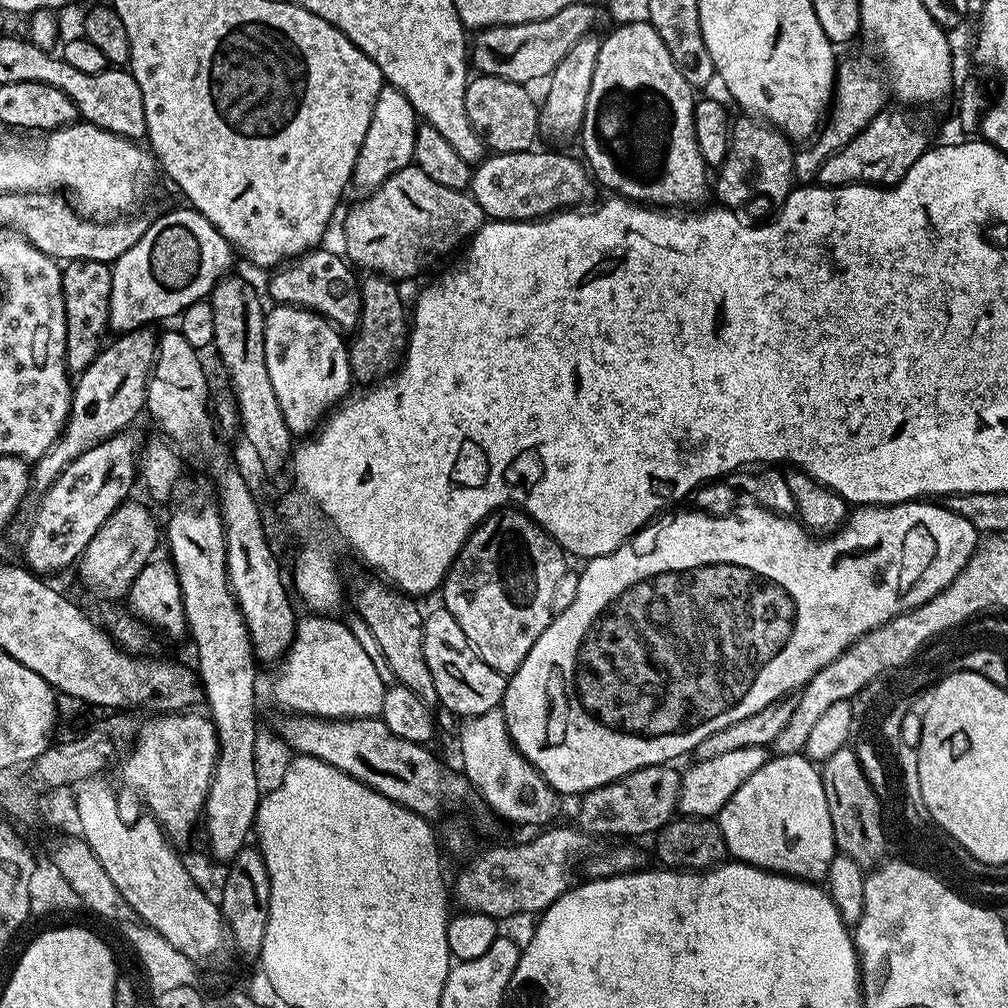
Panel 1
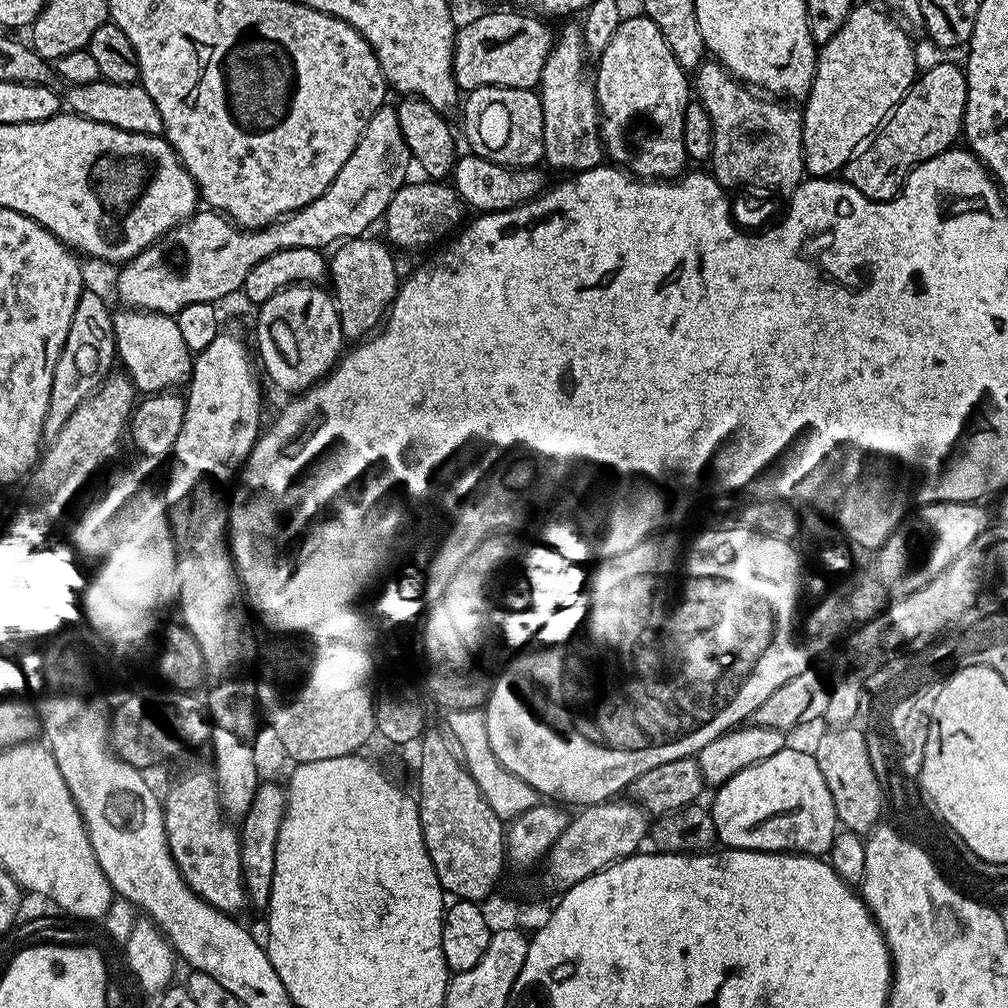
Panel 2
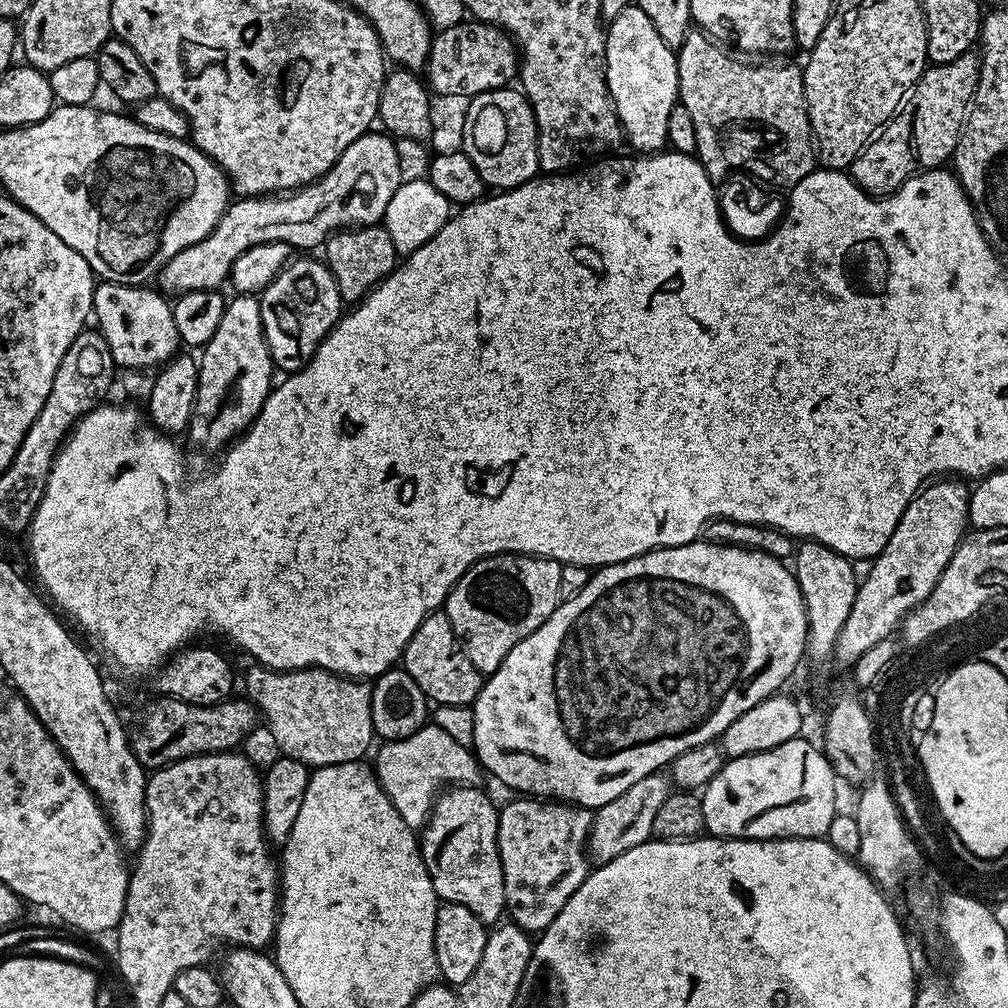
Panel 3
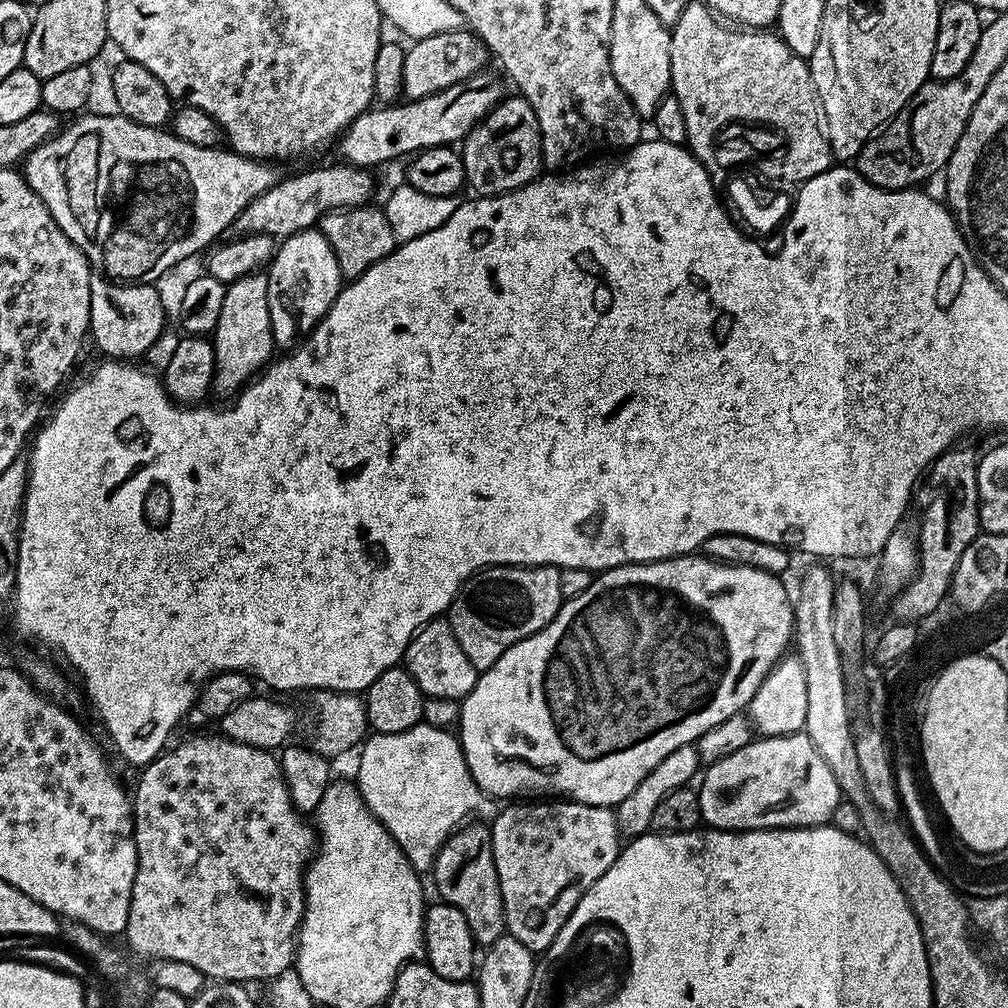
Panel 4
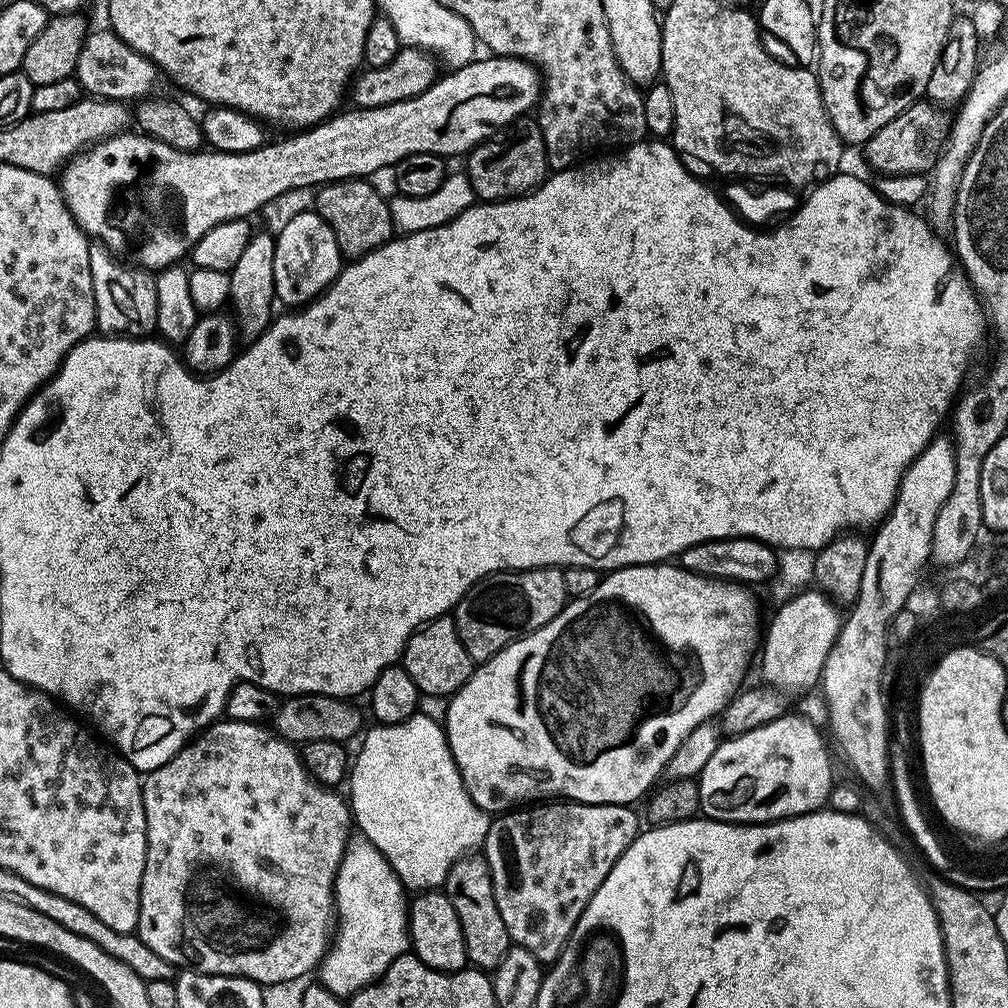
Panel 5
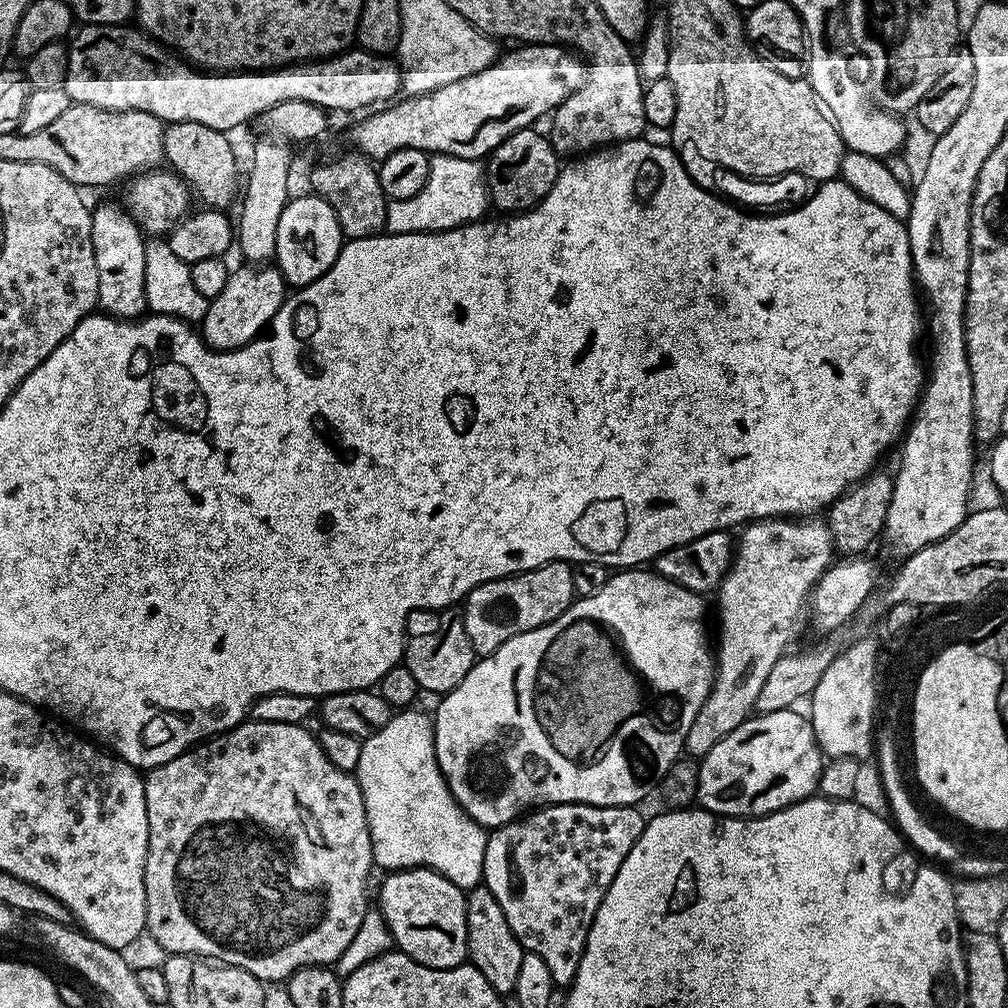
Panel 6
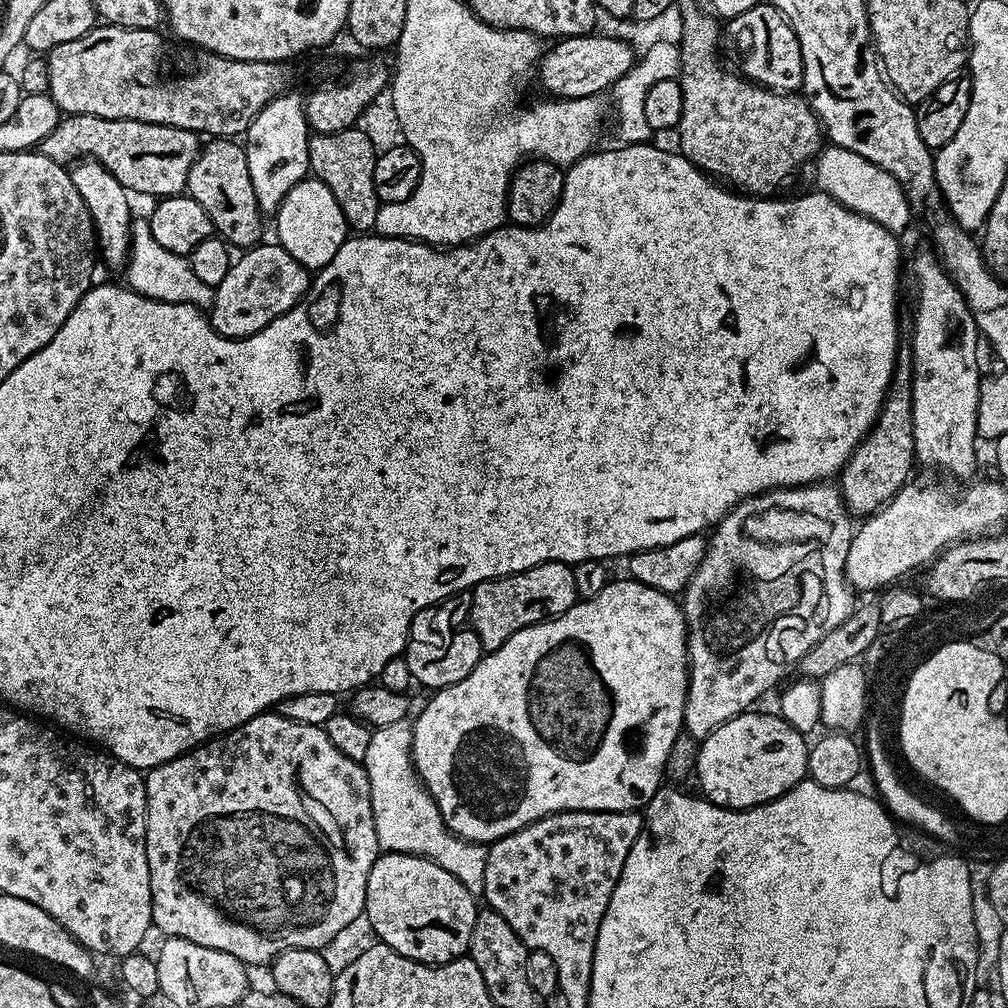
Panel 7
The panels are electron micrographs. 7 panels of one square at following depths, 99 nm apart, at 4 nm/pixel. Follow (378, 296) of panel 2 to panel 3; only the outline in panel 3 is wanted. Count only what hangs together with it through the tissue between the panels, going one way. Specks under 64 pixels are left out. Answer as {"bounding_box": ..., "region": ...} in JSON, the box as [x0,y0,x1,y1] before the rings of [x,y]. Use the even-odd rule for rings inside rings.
{"bounding_box":[322,223,398,306],"region":[[[379,223],[366,224],[359,228],[342,228],[332,233],[322,245],[322,256],[338,286],[341,301],[348,306],[363,300],[371,289],[395,270],[398,263],[394,242]]]}

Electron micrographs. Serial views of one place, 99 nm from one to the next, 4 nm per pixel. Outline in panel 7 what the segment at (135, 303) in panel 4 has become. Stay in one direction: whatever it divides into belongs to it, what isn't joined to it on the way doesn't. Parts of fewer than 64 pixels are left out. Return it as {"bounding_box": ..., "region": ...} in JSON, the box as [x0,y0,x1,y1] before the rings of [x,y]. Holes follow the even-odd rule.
{"bounding_box":[70,159,134,269],"region":[[[81,159],[70,168],[72,181],[82,194],[82,202],[86,202],[86,210],[92,216],[92,227],[96,230],[96,247],[101,261],[104,260],[112,268],[123,269],[128,263],[131,250],[131,224],[134,217],[130,193],[127,188],[106,170],[97,160]]]}

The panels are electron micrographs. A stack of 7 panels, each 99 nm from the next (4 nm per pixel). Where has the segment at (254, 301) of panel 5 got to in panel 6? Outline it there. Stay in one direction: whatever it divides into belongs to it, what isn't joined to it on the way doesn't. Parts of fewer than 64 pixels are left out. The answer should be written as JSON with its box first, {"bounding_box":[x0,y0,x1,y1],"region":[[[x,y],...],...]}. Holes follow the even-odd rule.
{"bounding_box":[238,138,293,266],"region":[[[260,138],[257,141],[252,148],[252,165],[246,168],[246,187],[238,204],[238,209],[240,208],[238,248],[240,244],[241,254],[248,259],[245,261],[260,266],[271,261],[268,259],[275,252],[277,255],[278,245],[282,240],[280,219],[290,199],[288,179],[292,176],[293,149],[285,141],[275,138]]]}

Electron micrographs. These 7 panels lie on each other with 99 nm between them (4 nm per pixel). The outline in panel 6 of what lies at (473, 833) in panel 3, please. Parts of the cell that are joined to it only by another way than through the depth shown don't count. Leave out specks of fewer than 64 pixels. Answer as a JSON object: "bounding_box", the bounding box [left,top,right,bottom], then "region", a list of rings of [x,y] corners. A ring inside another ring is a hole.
{"bounding_box":[466,886,525,993],"region":[[[483,886],[471,889],[466,895],[466,938],[468,960],[479,970],[482,978],[486,978],[486,982],[490,982],[490,986],[494,986],[498,993],[515,993],[518,966],[522,966],[525,950],[514,930],[510,930],[510,922],[506,922],[506,914],[502,914],[498,898],[494,898],[494,894],[490,894],[490,890]]]}

